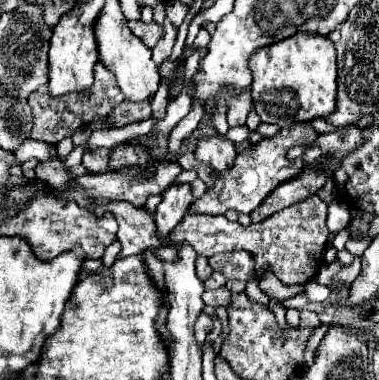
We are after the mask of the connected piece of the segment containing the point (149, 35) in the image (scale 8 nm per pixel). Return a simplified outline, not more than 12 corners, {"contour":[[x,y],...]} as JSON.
{"contour":[[129,22],[135,36],[149,48],[159,42],[161,30],[153,24]]}

